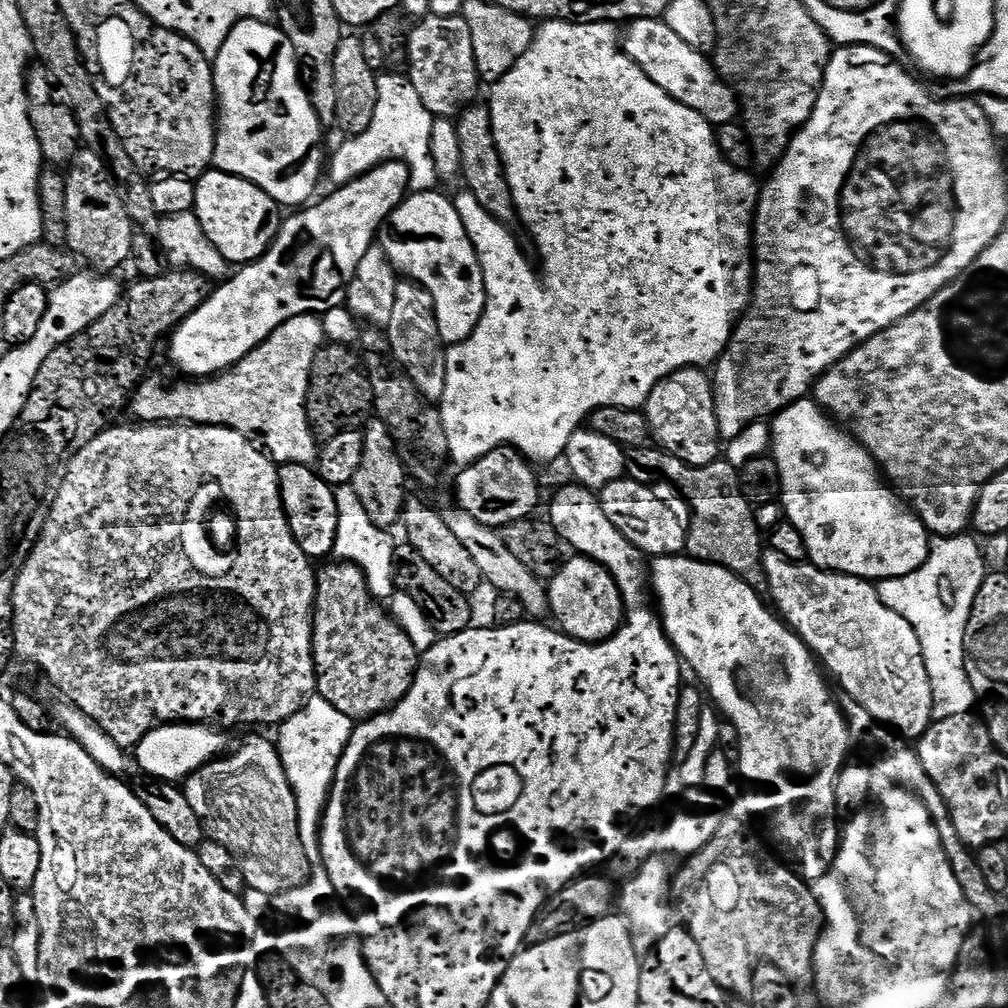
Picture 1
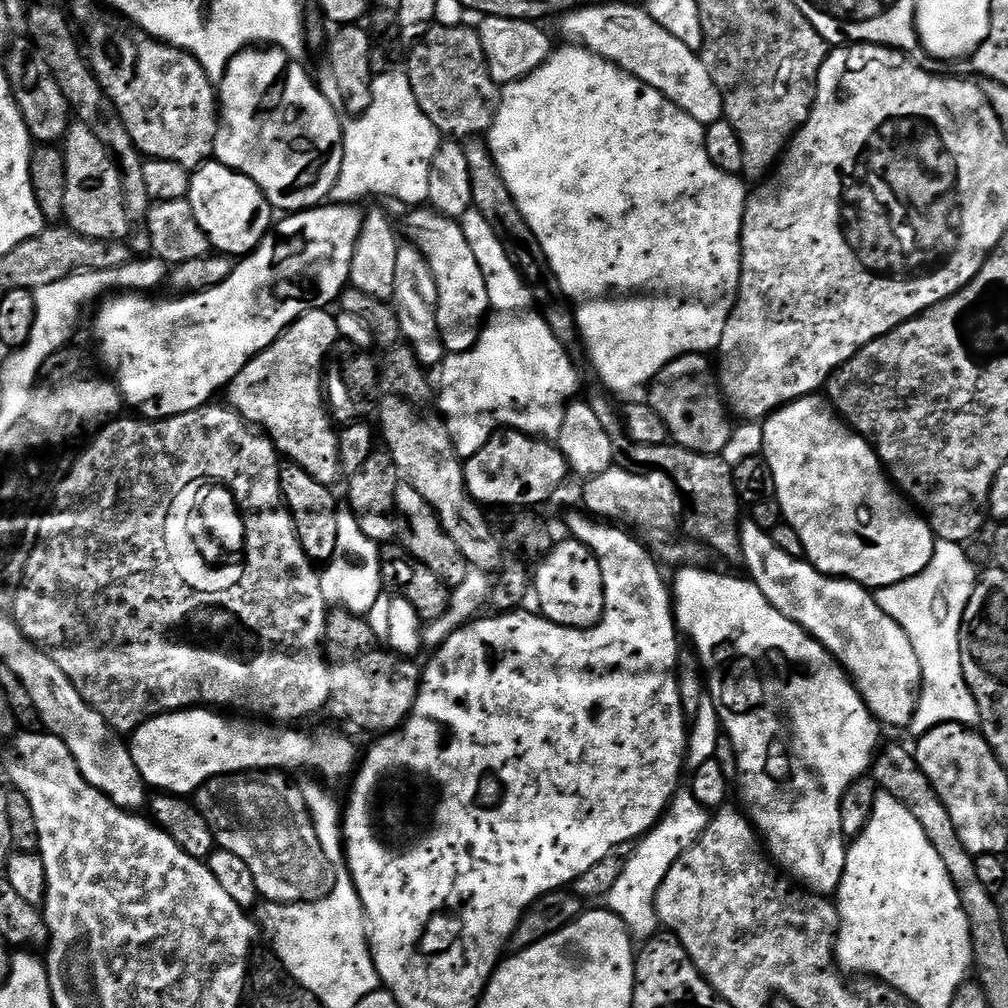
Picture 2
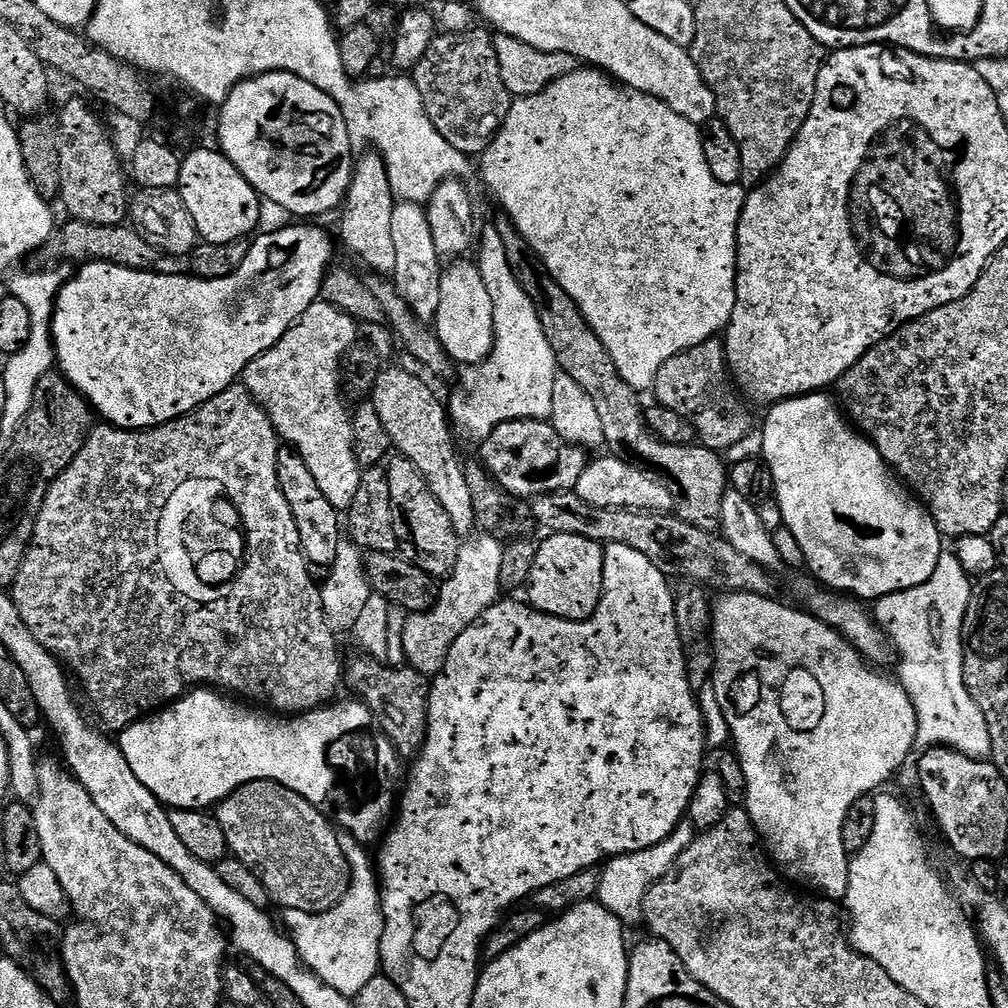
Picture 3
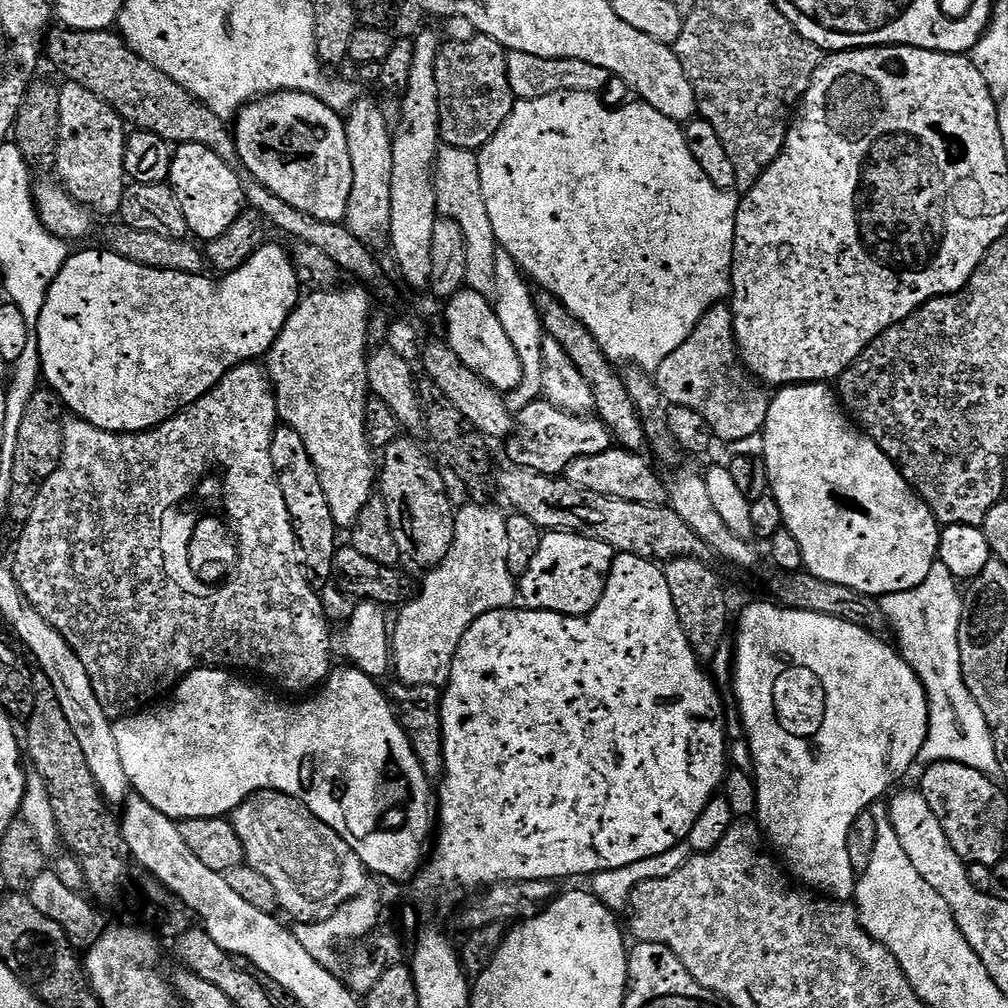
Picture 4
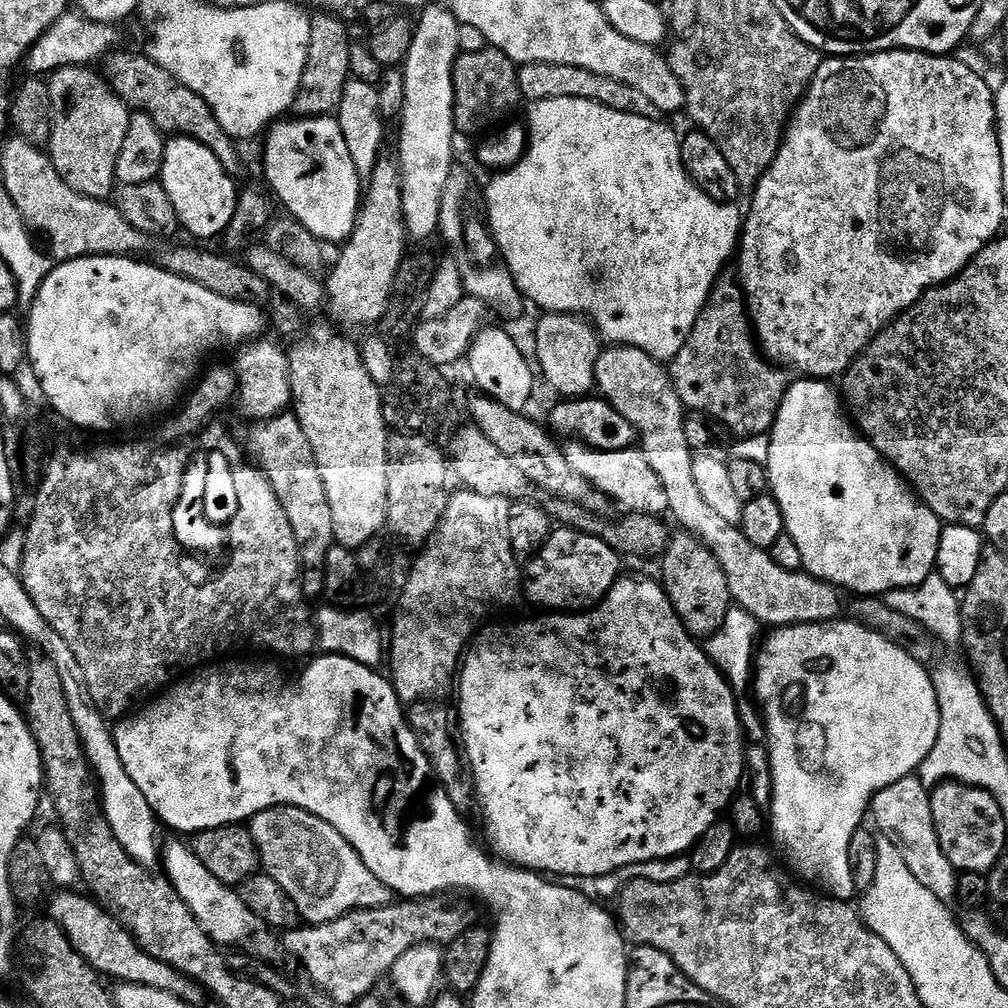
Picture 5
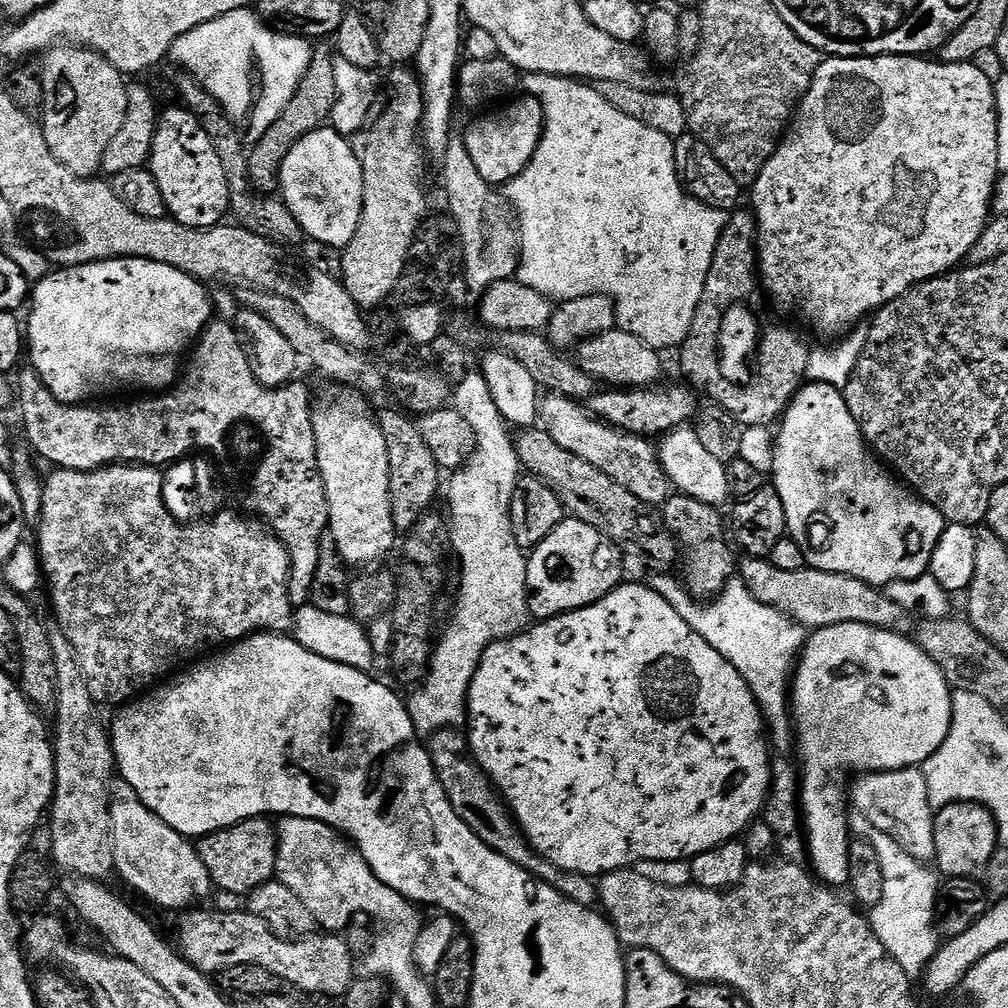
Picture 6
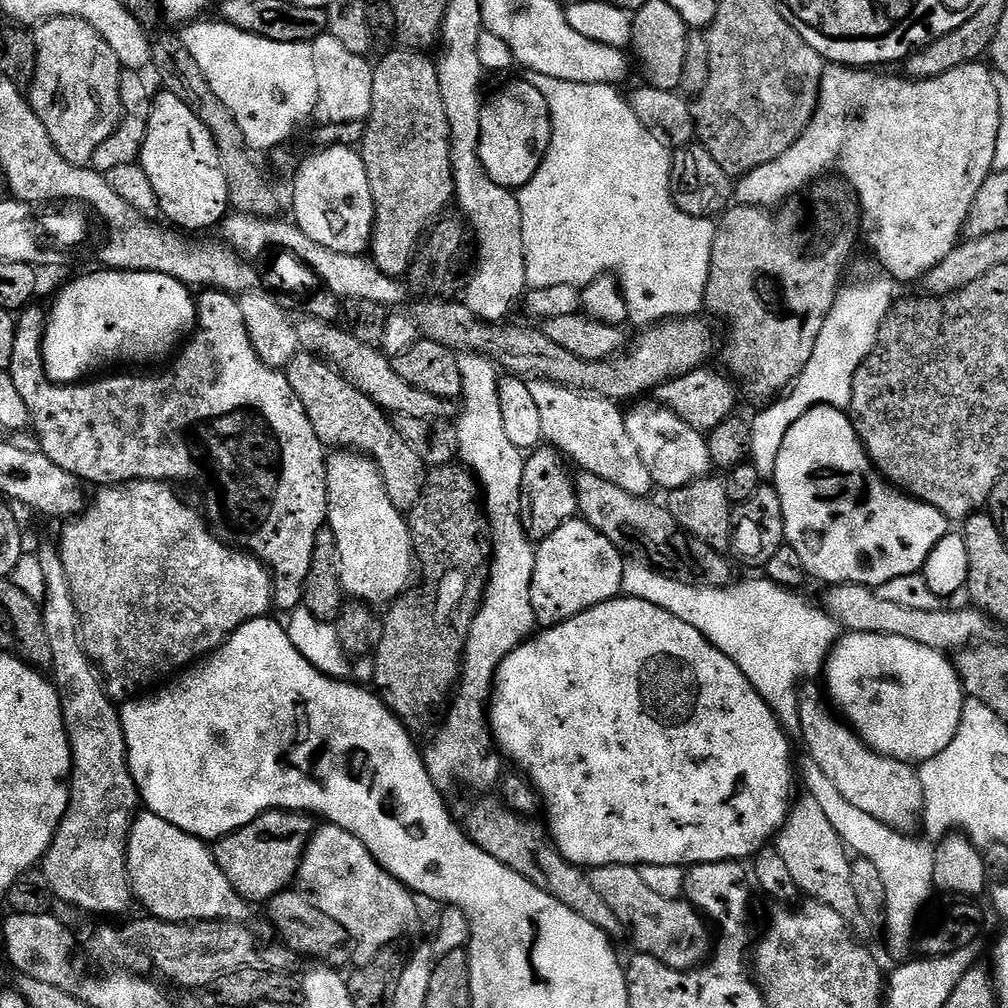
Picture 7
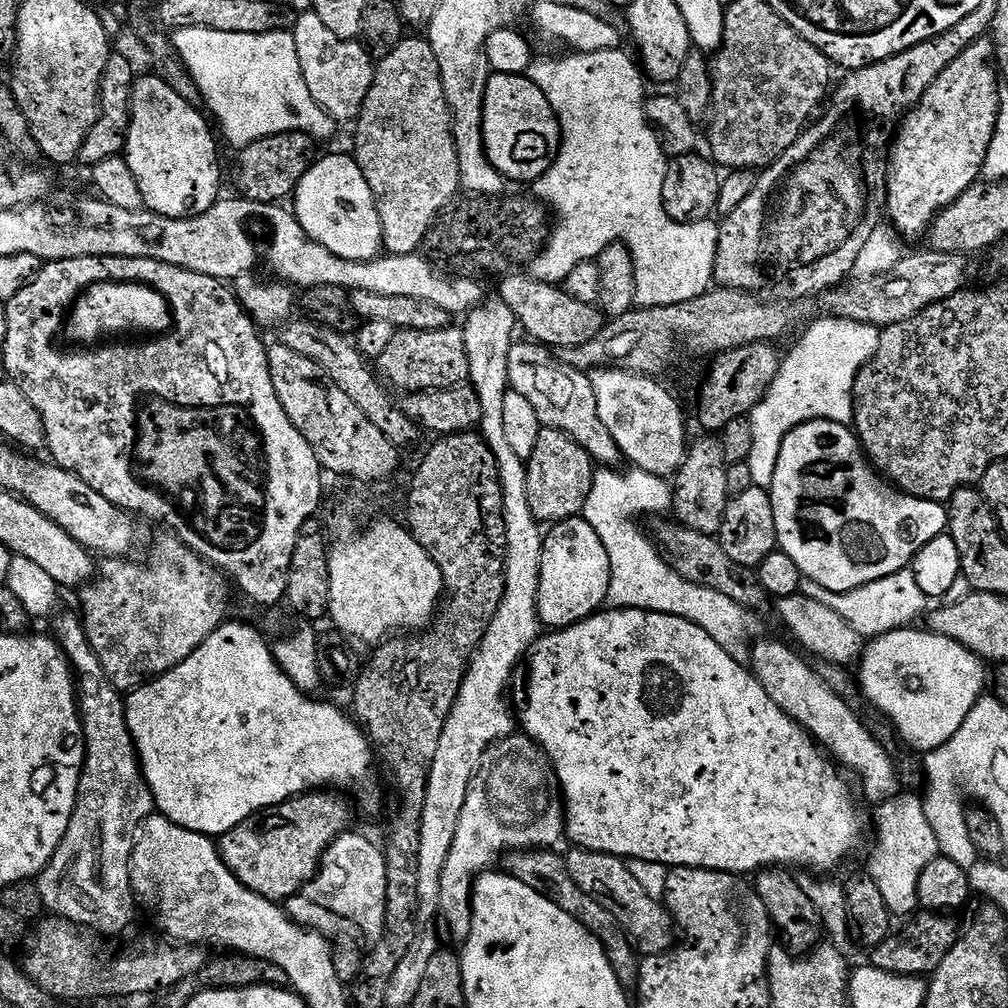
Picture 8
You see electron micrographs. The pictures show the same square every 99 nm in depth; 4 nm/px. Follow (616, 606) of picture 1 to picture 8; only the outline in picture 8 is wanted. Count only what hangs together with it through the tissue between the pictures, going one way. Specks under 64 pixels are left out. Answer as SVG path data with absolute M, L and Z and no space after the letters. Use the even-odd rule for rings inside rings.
M582 518L564 520L555 525L544 537L542 550L542 574L538 582L538 614L545 629L559 630L582 622L587 616L595 616L605 607L610 590L610 554L602 546L602 538L594 531L594 526Z

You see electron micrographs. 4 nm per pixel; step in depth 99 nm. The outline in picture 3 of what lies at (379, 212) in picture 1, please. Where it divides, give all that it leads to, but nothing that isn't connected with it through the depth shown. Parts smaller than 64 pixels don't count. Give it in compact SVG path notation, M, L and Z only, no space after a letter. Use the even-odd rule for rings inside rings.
M296 222L293 228L280 228L277 232L266 233L265 236L257 235L249 243L246 262L242 262L242 266L238 266L238 270L234 270L234 274L230 274L226 278L201 280L195 274L167 276L166 273L160 272L161 270L139 272L106 262L83 265L77 271L80 273L77 276L73 275L58 294L56 309L52 315L52 346L54 360L59 371L70 381L73 388L76 388L80 395L92 405L93 413L99 419L101 416L104 419L101 421L107 422L114 428L133 430L157 428L166 422L190 414L195 408L200 408L206 402L210 402L210 398L222 394L237 383L243 377L246 366L250 366L250 362L254 362L254 358L258 358L263 352L270 350L270 346L274 346L282 338L282 334L286 334L286 330L290 330L290 326L295 324L296 319L302 314L306 314L306 310L311 304L320 300L324 277L328 275L328 269L334 264L332 240L322 229L311 228L308 224L311 223Z

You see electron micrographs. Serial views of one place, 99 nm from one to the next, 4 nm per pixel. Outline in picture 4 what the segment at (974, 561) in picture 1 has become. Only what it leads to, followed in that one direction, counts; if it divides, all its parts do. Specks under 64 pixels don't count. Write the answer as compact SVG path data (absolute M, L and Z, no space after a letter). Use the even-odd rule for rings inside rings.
M942 563L926 574L922 586L898 594L879 597L891 631L896 631L895 643L904 661L915 670L928 695L928 736L920 751L919 763L927 766L938 762L958 762L974 766L982 774L995 777L1000 772L998 754L994 750L992 726L982 714L976 696L966 690L962 678L962 662L958 650L958 626L964 609L962 588L955 576Z

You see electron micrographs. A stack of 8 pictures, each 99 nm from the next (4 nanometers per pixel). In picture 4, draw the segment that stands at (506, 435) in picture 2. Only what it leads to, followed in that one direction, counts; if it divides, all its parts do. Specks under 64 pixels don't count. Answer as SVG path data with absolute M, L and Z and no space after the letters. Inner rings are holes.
M543 398L531 400L514 416L518 431L507 441L508 456L518 468L529 468L543 476L559 477L578 458L608 452L614 446L612 431L595 415L575 416Z

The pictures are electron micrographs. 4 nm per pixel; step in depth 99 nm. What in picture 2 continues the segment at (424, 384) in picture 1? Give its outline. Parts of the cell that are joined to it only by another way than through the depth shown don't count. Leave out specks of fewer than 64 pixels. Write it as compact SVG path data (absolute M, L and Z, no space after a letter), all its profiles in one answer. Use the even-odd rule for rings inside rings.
M402 246L398 250L398 262L394 266L394 294L391 303L396 309L398 326L407 338L408 345L425 369L435 369L444 363L446 355L438 326L438 286L432 277L430 266L418 248Z

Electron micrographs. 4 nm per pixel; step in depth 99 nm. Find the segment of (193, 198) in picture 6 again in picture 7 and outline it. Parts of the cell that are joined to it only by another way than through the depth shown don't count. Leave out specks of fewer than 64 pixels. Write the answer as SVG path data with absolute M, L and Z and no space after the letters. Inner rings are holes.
M163 90L157 92L150 100L148 129L138 163L146 170L146 178L158 196L160 216L177 229L200 234L203 228L219 225L230 212L226 177L222 175L222 166L218 166L218 150L210 130L202 126L198 114L182 98L174 98L174 94Z

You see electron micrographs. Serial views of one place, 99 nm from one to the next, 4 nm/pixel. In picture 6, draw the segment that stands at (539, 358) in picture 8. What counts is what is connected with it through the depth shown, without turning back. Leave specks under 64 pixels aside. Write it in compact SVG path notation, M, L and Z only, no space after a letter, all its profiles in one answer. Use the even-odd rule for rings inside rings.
M555 394L545 395L541 399L538 420L543 431L548 432L550 438L554 438L554 442L558 442L558 446L562 446L562 450L570 450L570 454L578 454L578 458L590 462L590 466L598 466L598 470L602 470L602 474L610 474L610 478L614 478L614 482L618 482L618 486L626 486L626 490L630 490L630 494L634 494L634 498L642 498L642 502L653 506L663 506L668 501L670 495L668 476L660 464L657 449L653 445L651 448L648 445L651 443L645 437L621 432L619 428L613 428L612 425L597 420L587 407L581 406L577 401Z

